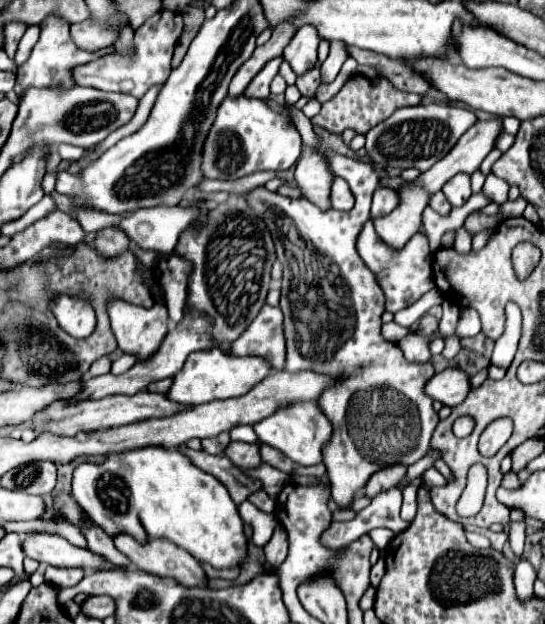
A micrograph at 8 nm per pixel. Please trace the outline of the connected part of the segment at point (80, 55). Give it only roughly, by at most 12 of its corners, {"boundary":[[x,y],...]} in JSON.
{"boundary":[[44,18],[40,40],[18,68],[16,94],[72,86],[70,68],[108,50],[74,46],[70,24]]}

